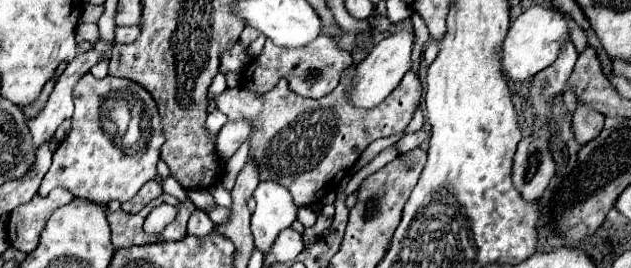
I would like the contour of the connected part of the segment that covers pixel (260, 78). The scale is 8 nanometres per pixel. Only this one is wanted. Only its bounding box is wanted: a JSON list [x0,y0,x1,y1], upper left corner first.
[241,35,353,99]

